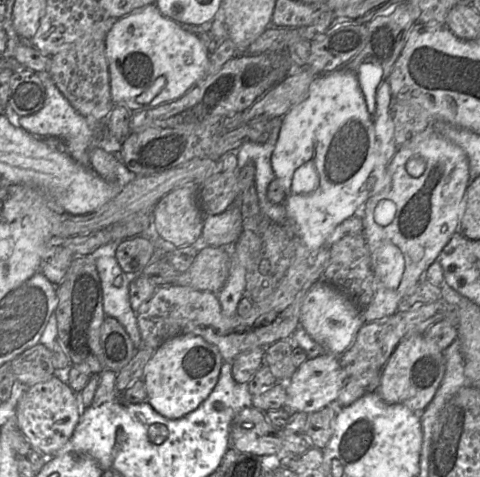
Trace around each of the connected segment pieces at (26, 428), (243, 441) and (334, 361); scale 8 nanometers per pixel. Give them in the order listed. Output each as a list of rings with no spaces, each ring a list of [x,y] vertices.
[[[57,375],[45,382],[27,387],[16,406],[19,430],[32,447],[39,449],[48,457],[56,454],[71,439],[82,413],[77,394]]]
[[[253,407],[243,408],[233,419],[230,428],[230,448],[239,453],[275,456],[281,450],[303,455],[312,447],[303,434],[290,434],[274,427],[265,412]]]
[[[328,352],[314,358],[308,359],[297,368],[291,379],[284,383],[287,391],[285,407],[289,413],[304,412],[315,413],[329,405],[335,405],[337,397],[347,381],[339,357]]]

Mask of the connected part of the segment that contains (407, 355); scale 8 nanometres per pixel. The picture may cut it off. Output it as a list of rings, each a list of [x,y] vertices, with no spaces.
[[[423,334],[409,335],[396,346],[383,367],[377,393],[387,403],[403,404],[411,410],[421,413],[433,399],[445,373],[444,351],[432,342],[428,342]]]

